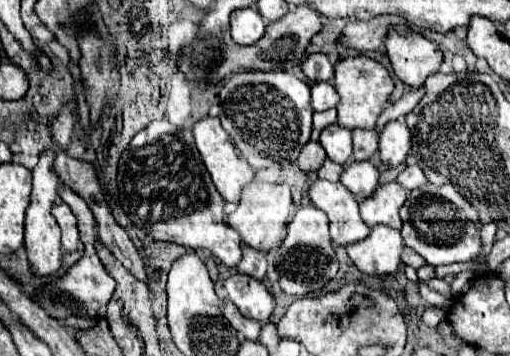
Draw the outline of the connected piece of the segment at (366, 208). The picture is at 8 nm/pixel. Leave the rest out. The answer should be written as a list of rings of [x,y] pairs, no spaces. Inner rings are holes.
[[[386,183],[380,185],[378,191],[360,203],[360,215],[362,221],[366,221],[368,227],[376,225],[388,225],[394,229],[400,229],[400,207],[406,203],[408,193],[398,183]]]

